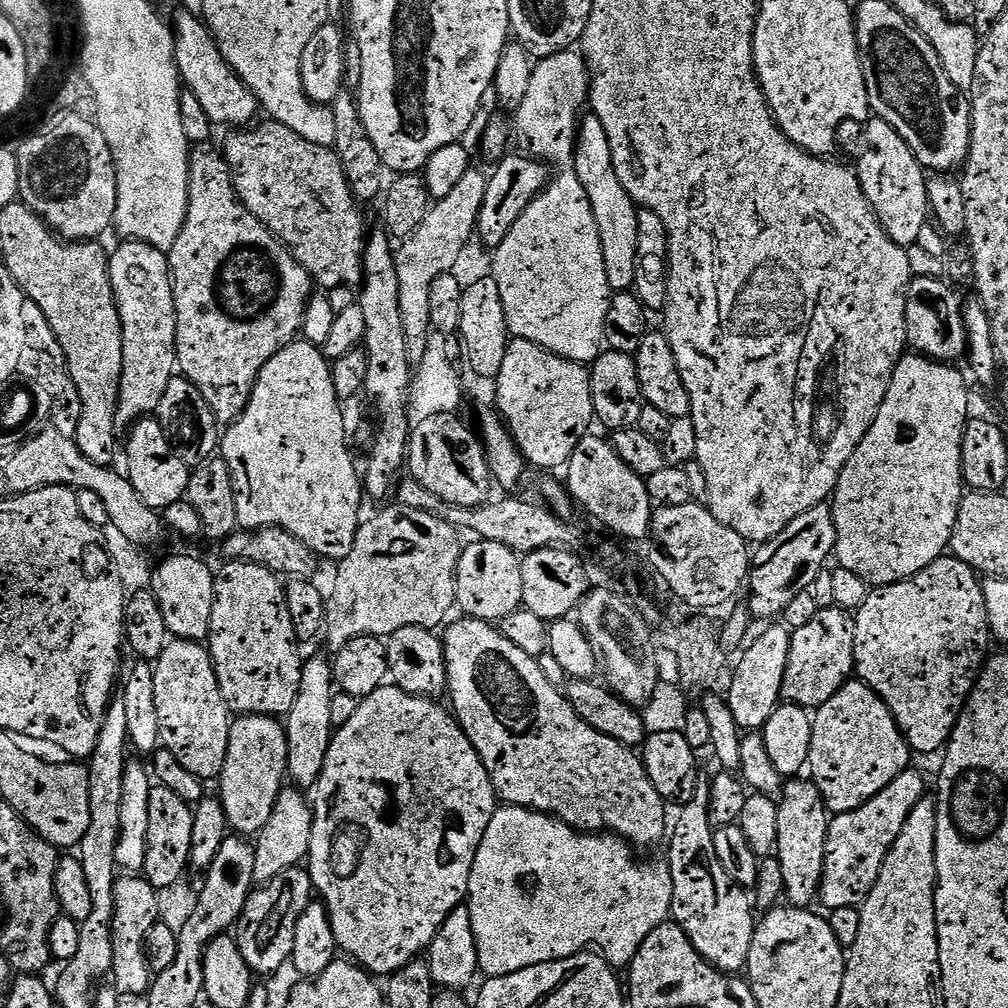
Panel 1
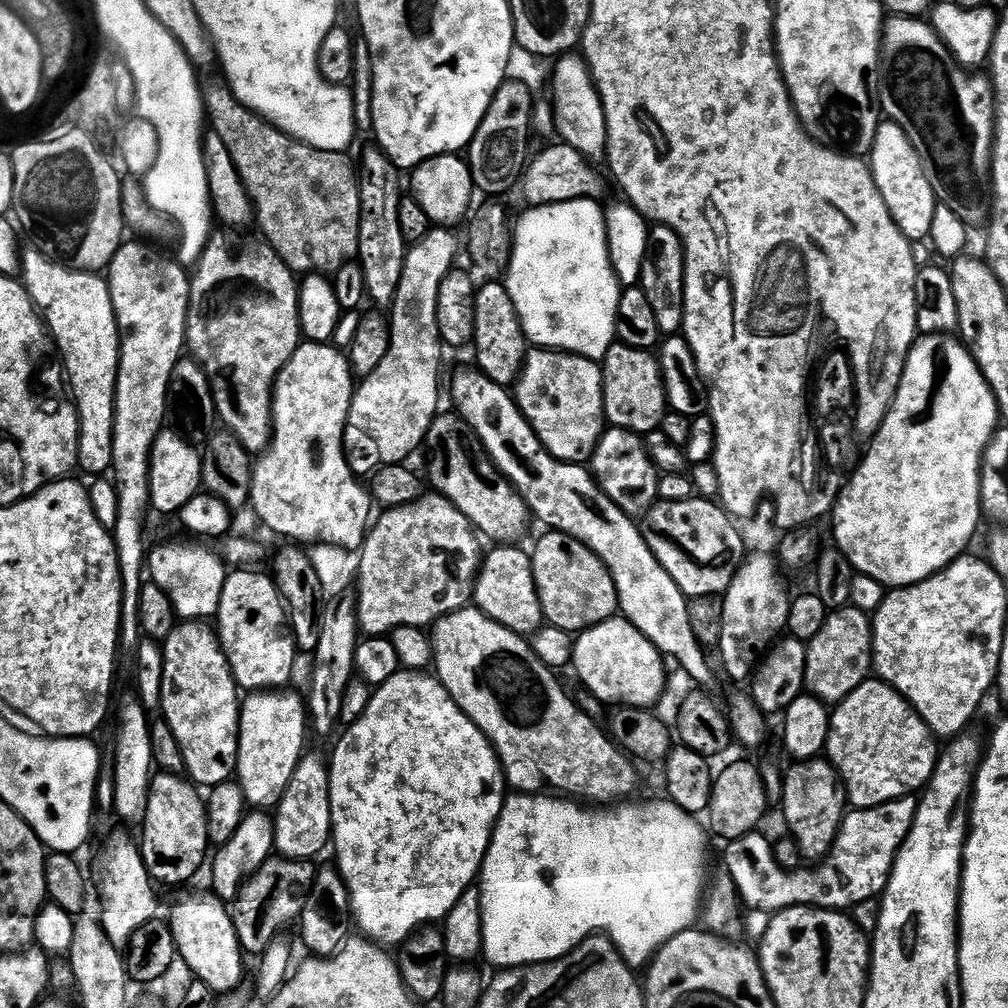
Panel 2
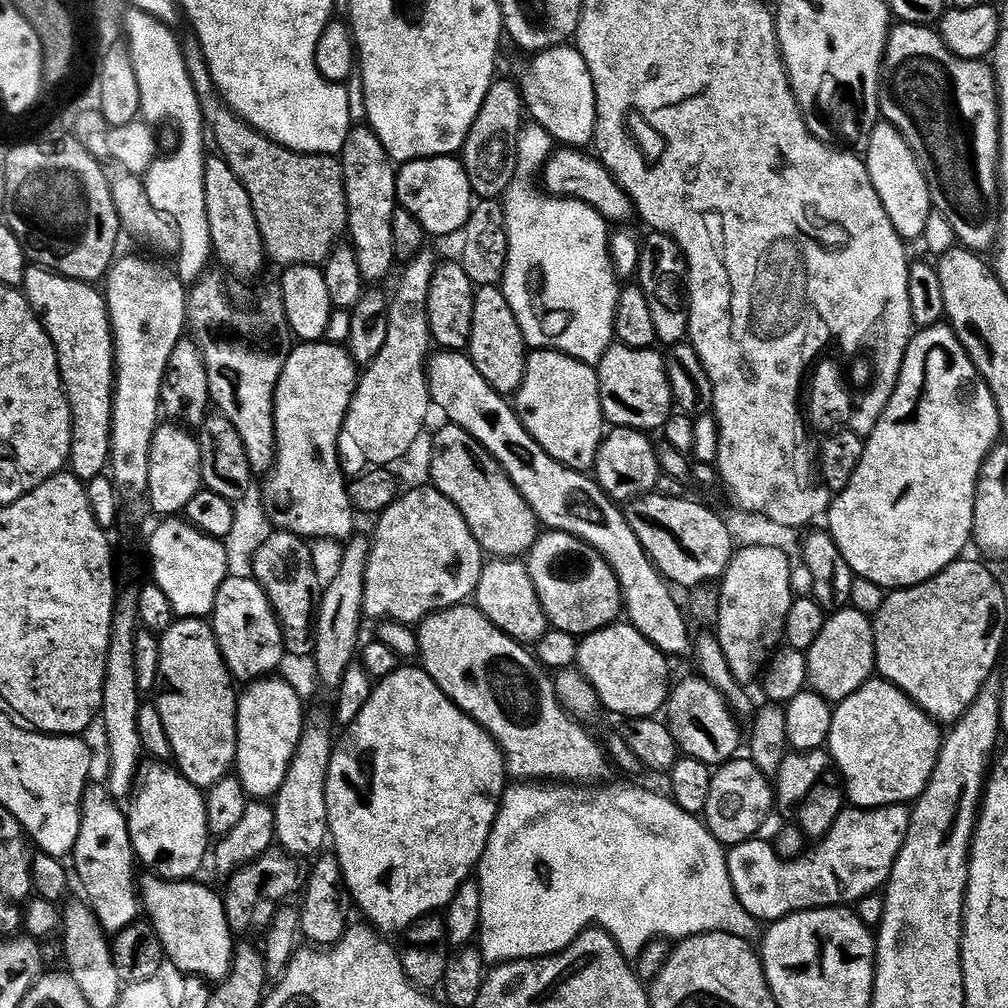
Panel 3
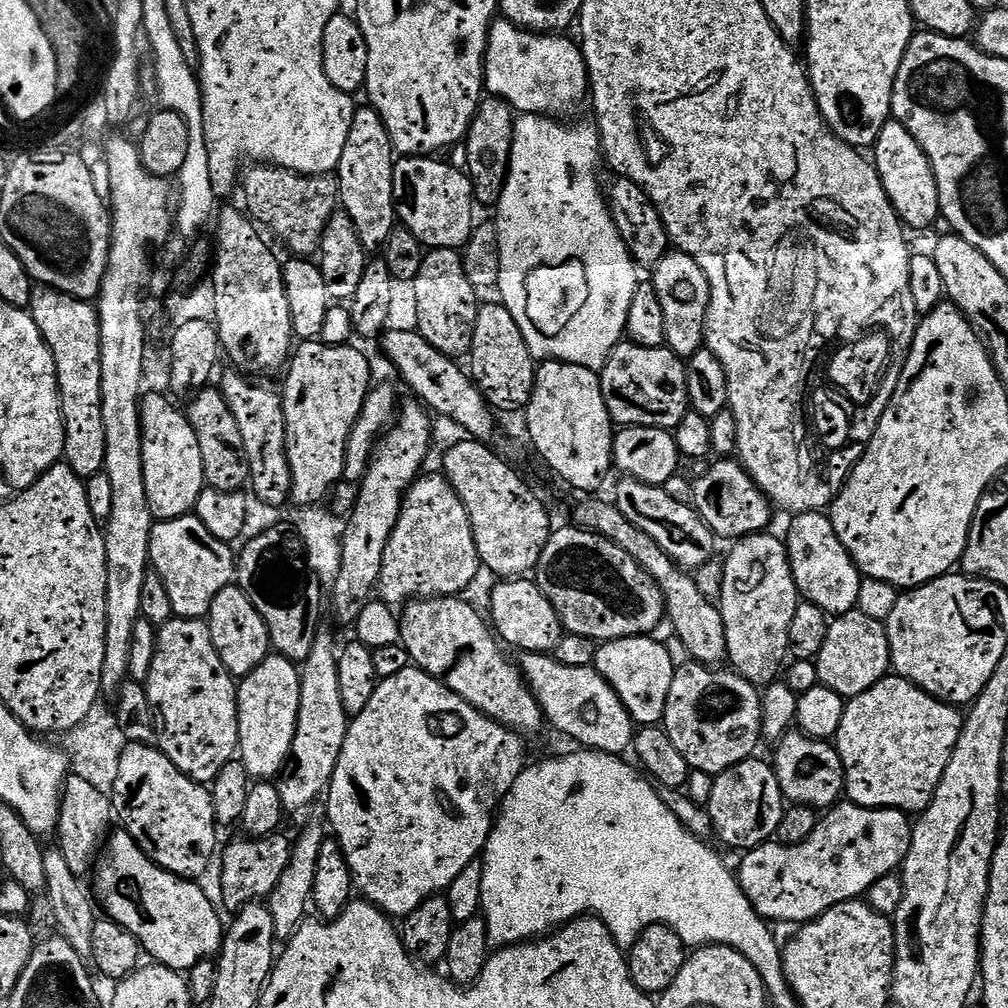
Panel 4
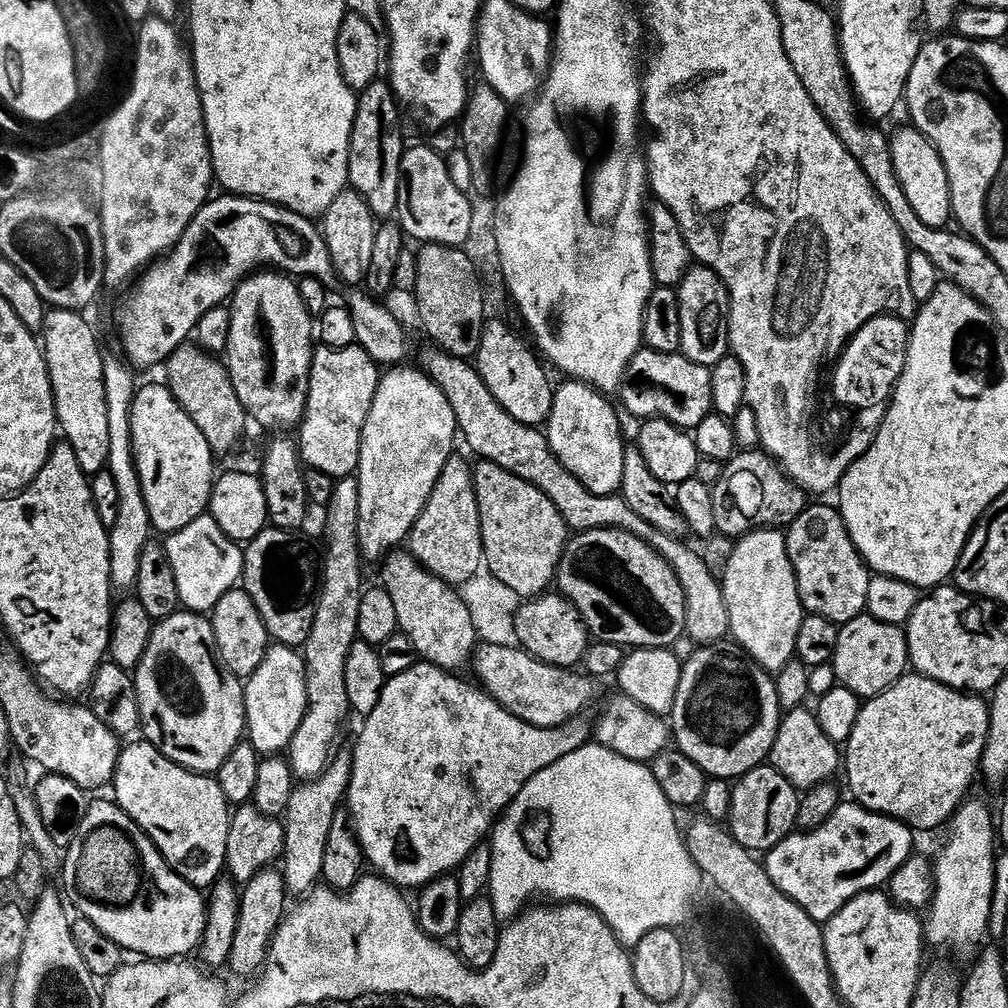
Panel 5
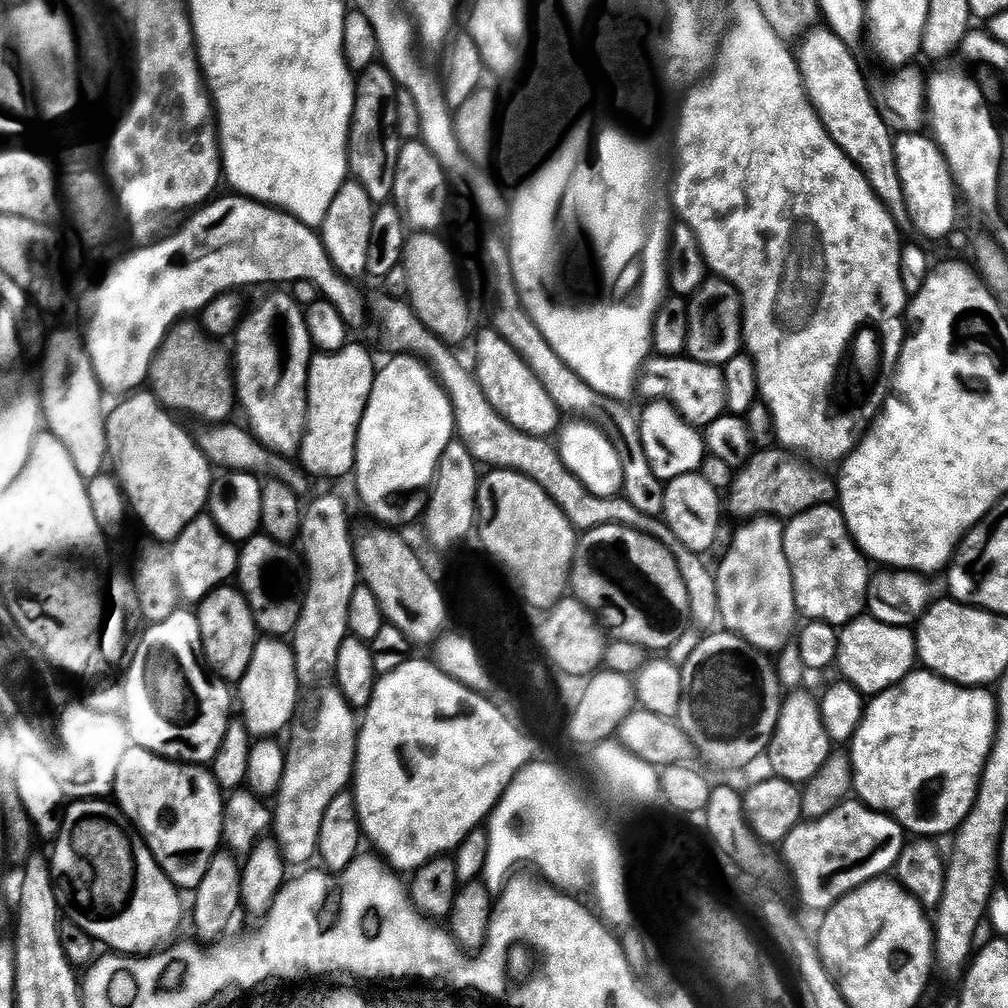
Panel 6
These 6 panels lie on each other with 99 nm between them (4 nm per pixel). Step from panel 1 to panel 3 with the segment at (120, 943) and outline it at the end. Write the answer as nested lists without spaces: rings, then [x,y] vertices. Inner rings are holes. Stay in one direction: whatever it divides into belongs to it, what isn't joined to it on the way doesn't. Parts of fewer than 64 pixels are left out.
[[[90,784],[80,802],[79,835],[75,838],[71,861],[86,894],[86,902],[105,933],[115,934],[137,923],[141,904],[138,901],[138,878],[132,874],[134,853],[130,842],[128,818],[117,797],[102,784]]]

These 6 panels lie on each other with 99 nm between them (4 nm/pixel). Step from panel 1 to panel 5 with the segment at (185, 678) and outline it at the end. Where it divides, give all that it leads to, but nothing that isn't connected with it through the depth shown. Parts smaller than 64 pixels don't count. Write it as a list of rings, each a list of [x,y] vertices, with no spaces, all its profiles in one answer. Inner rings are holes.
[[[177,610],[153,627],[146,654],[134,670],[143,739],[161,754],[168,752],[165,757],[175,764],[201,774],[219,773],[222,762],[230,758],[230,750],[245,739],[248,722],[244,684],[233,672],[222,667],[215,643],[212,621],[207,615]],[[168,652],[176,652],[176,656],[192,668],[192,676],[196,676],[196,684],[200,684],[200,692],[204,692],[204,712],[180,716],[180,712],[168,708]]]

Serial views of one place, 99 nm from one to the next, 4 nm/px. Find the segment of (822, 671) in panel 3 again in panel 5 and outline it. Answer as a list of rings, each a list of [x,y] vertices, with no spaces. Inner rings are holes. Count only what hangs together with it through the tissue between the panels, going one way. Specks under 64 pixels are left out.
[[[867,614],[843,625],[838,646],[832,655],[833,670],[839,687],[848,688],[856,696],[871,698],[882,694],[909,671],[908,637],[899,624],[887,624]]]

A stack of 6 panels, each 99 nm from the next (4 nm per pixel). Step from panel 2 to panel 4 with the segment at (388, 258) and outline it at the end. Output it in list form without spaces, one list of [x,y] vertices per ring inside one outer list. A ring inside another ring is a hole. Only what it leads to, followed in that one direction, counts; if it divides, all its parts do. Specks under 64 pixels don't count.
[[[357,107],[338,169],[340,204],[353,220],[364,247],[372,254],[379,253],[387,245],[390,234],[398,226],[394,184],[396,162],[392,139],[376,109]]]

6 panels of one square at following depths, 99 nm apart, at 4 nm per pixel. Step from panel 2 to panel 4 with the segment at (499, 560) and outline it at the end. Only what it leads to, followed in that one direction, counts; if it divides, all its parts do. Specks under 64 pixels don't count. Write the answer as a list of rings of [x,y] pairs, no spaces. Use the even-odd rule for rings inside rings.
[[[508,578],[497,584],[500,585],[492,592],[492,616],[490,615],[495,635],[509,649],[518,648],[521,653],[555,653],[558,642],[566,635],[566,631],[550,598],[536,582],[528,578]]]

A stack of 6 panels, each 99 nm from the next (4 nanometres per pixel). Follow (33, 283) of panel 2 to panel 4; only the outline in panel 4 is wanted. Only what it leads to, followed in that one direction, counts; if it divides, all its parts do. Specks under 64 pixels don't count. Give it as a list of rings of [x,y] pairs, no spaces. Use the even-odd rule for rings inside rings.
[[[56,288],[32,289],[30,311],[42,338],[50,346],[64,412],[63,459],[75,476],[87,478],[104,470],[106,430],[102,426],[102,362],[100,314],[88,300],[79,300]]]

